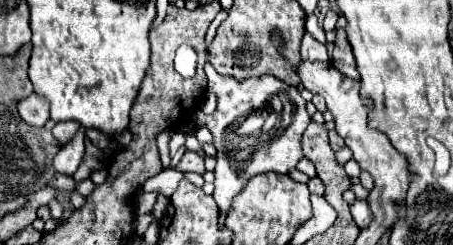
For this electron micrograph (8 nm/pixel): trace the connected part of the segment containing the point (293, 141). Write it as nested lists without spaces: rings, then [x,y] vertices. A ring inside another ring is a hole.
[[[208,60],[204,70],[207,89],[217,95],[217,109],[211,115],[201,115],[199,123],[213,135],[213,145],[217,149],[213,199],[217,201],[221,215],[227,217],[233,197],[237,197],[255,175],[267,171],[289,173],[295,169],[297,161],[303,157],[301,137],[311,117],[305,111],[305,99],[299,95],[297,87],[291,87],[277,77],[263,75],[239,83],[221,77]]]

